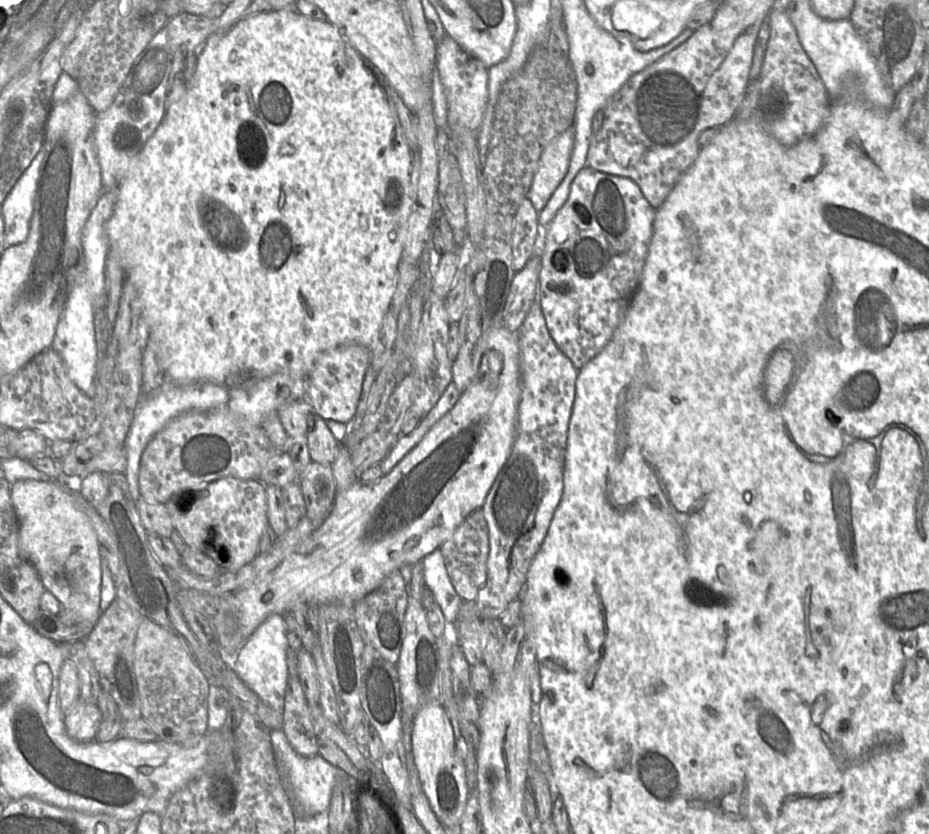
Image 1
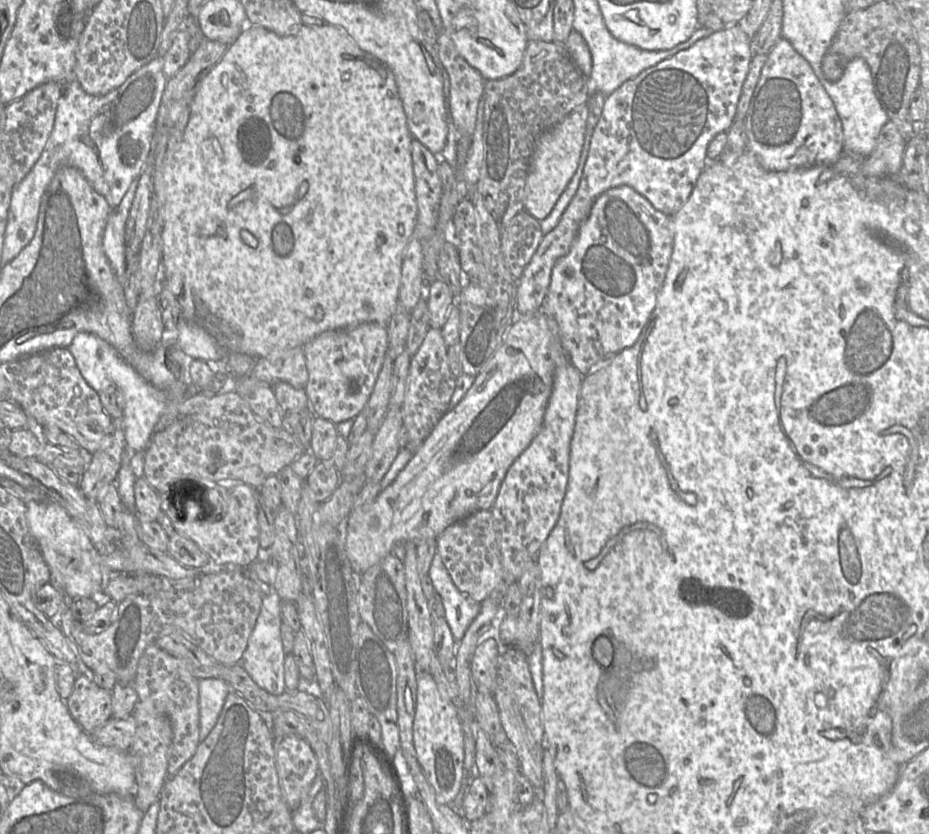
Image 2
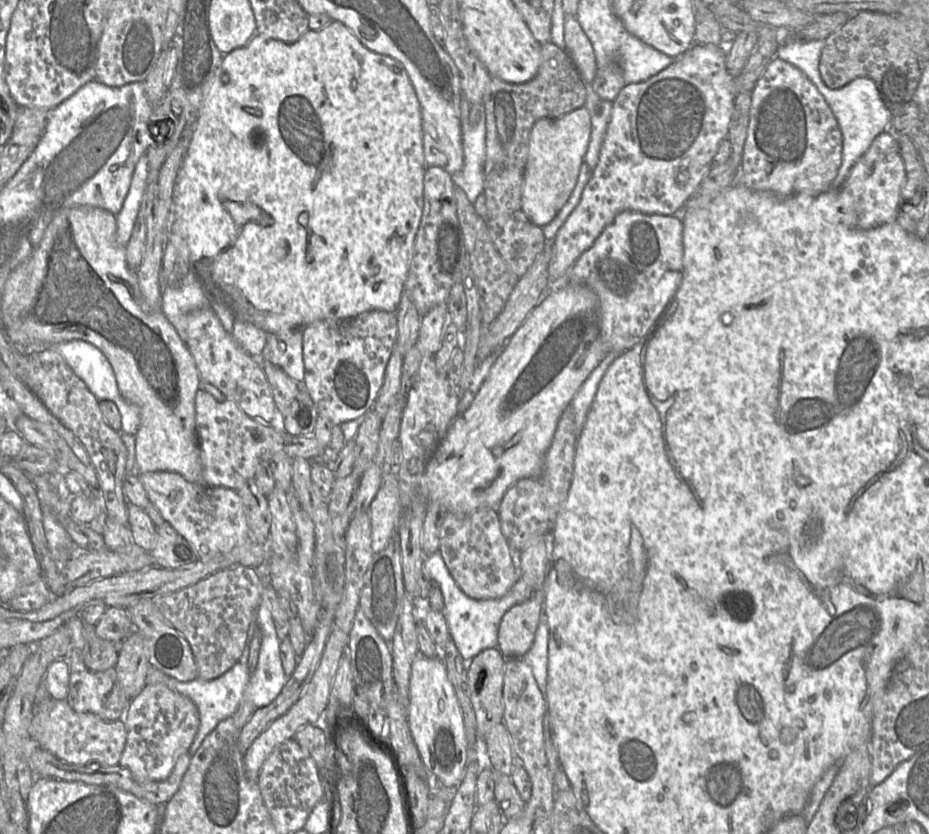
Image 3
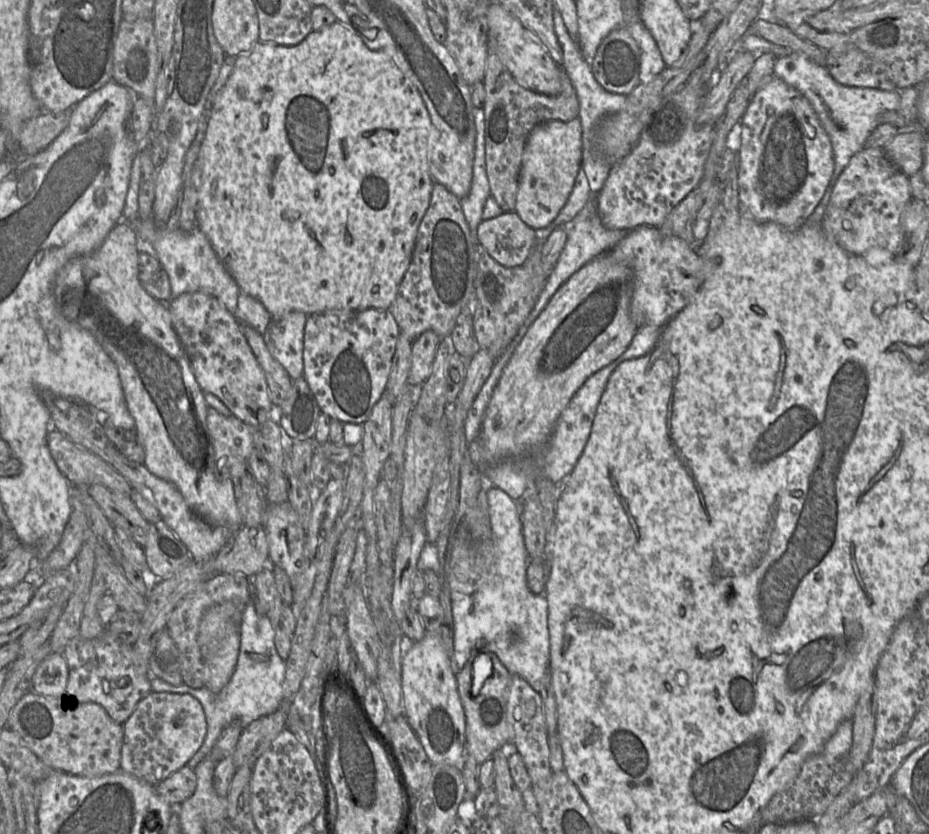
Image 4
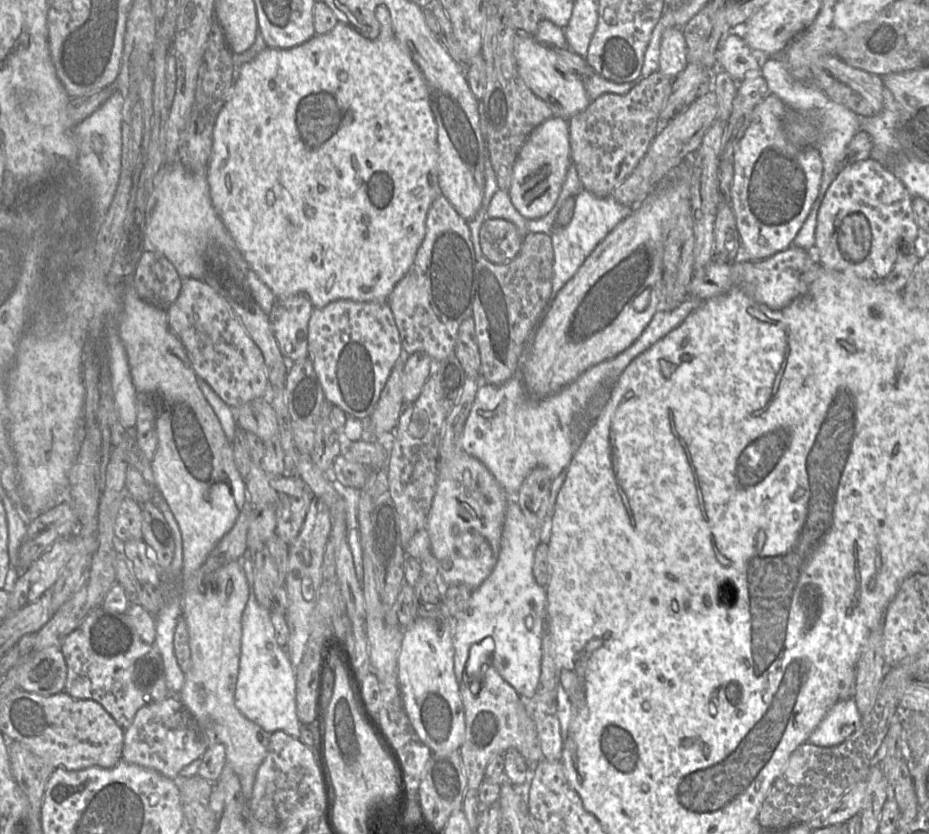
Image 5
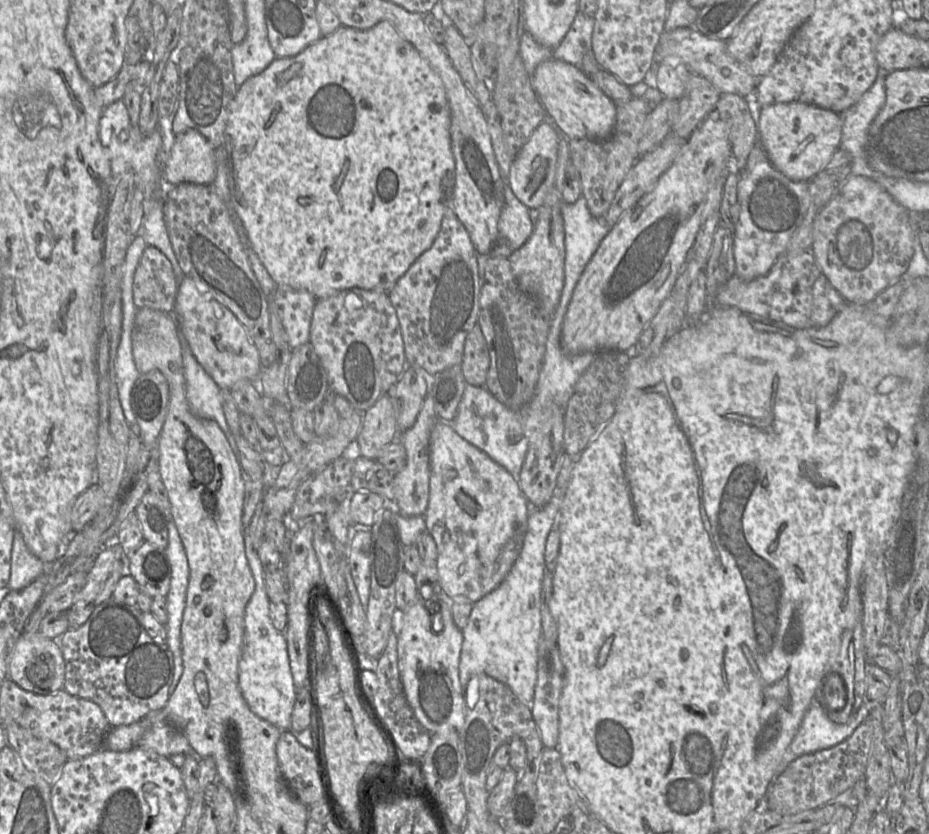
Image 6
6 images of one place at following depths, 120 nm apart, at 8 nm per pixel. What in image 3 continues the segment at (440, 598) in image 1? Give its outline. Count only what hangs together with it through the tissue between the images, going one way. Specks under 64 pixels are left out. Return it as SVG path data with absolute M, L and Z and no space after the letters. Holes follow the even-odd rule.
M440 551L424 558L423 571L424 575L436 583L442 591L445 605L442 613L446 619L450 637L463 659L471 661L481 651L498 647L500 621L507 610L518 604L513 594L509 591L500 598L483 600L468 597L449 573Z

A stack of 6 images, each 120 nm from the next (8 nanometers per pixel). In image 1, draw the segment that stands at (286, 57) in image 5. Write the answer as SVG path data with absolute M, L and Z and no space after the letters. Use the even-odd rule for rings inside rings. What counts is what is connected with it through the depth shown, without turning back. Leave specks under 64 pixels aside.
M295 10L269 11L241 19L224 34L212 34L205 42L193 80L185 93L165 108L163 119L134 159L125 179L115 192L116 202L111 218L106 224L110 253L115 253L127 278L136 289L142 307L142 319L148 332L147 344L159 347L167 378L176 383L211 381L228 389L240 386L247 381L271 376L275 373L288 373L294 378L307 378L319 356L327 350L346 345L361 345L373 348L391 303L397 284L398 264L402 259L408 229L408 219L412 208L411 167L412 152L404 137L395 107L390 98L392 88L384 78L380 78L370 63L360 55L344 34L332 23L319 22L300 15Z

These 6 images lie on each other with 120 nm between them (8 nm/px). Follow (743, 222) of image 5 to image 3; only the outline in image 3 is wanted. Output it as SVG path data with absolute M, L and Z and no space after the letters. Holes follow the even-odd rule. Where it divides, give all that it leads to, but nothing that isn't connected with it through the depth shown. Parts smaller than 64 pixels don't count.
M775 57L767 66L764 74L757 81L752 90L751 107L749 113L749 124L744 144L743 156L740 165L740 182L744 186L756 191L770 191L780 196L791 196L795 194L809 194L817 196L831 189L833 180L836 178L842 162L842 132L839 124L824 97L816 86L795 66Z

